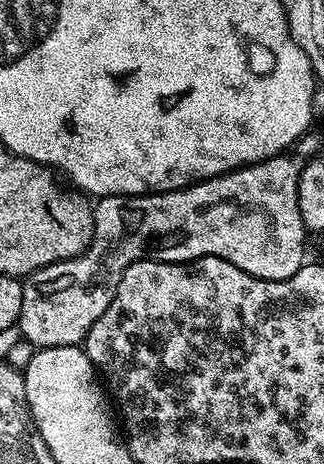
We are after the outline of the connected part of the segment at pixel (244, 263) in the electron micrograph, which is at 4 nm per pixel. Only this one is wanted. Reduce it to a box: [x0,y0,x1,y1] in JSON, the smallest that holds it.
[17,155,308,349]

